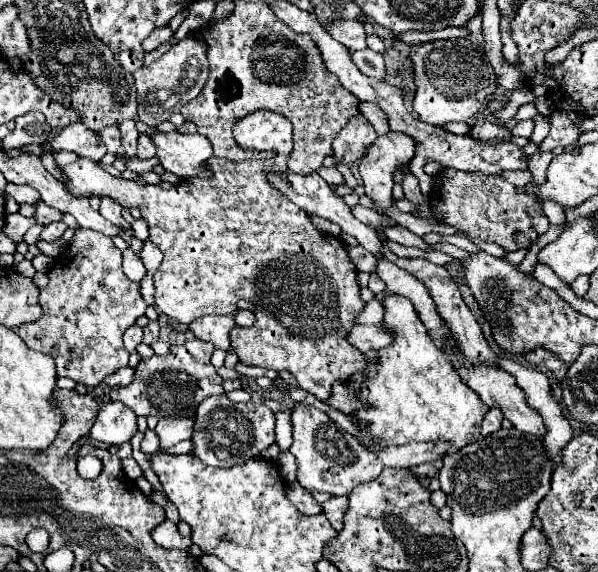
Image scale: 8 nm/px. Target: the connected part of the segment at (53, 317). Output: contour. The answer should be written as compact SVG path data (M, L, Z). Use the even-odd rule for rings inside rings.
M76 228L74 240L70 242L66 254L50 266L48 278L48 286L40 290L40 306L44 310L42 318L18 326L16 332L22 336L26 346L54 358L58 376L72 378L84 386L98 386L116 368L128 364L128 350L122 344L122 334L146 310L146 302L140 294L140 284L128 280L128 276L122 272L122 252L116 248L112 238L88 228Z

